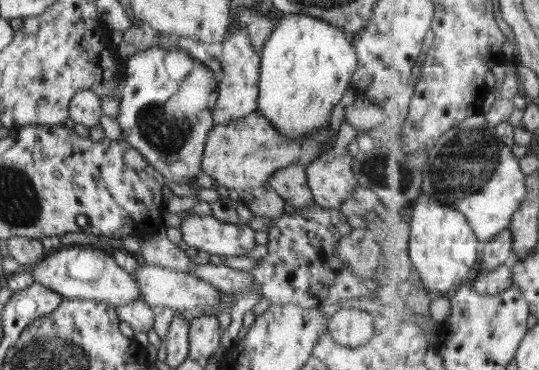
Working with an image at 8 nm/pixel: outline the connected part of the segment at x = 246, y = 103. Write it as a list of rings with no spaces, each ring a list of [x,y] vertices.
[[[246,29],[236,30],[229,38],[223,40],[222,54],[216,57],[222,65],[223,76],[218,80],[218,99],[211,119],[214,125],[226,125],[242,119],[257,110],[259,97],[260,55],[253,49],[250,35]]]

